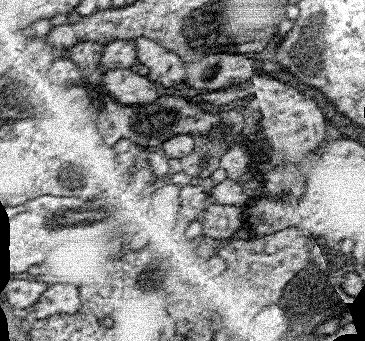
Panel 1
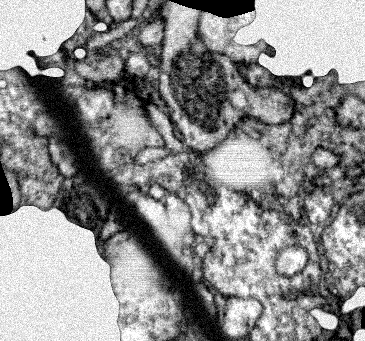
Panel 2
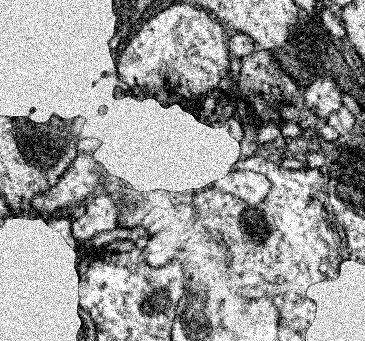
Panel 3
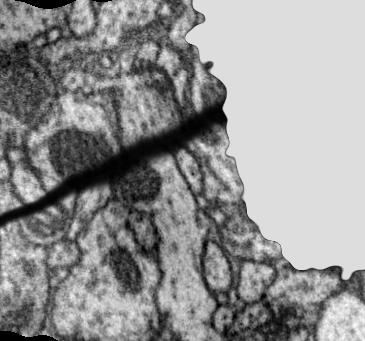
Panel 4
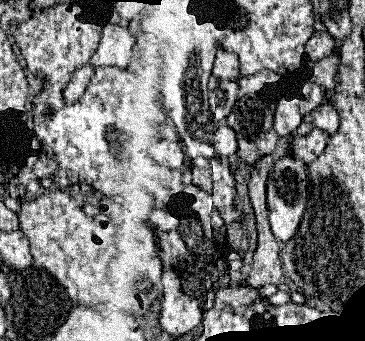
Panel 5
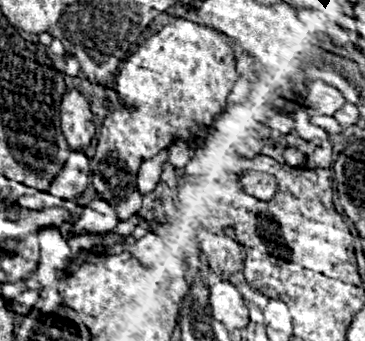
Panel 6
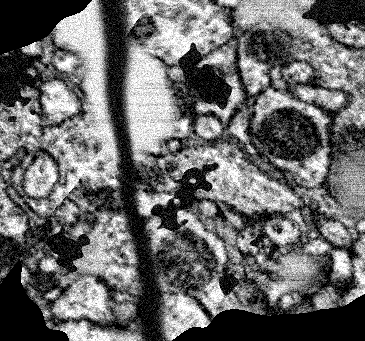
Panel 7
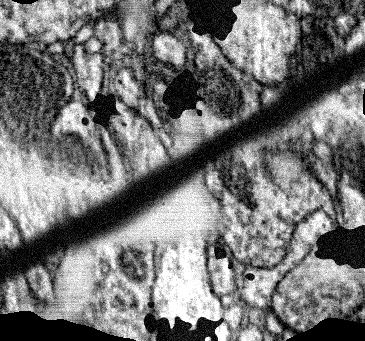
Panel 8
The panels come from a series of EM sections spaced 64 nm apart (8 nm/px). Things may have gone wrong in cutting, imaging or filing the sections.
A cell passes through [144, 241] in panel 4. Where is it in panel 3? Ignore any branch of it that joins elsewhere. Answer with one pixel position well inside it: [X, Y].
[161, 249]

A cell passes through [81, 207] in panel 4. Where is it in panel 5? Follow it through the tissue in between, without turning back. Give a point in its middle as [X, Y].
[252, 119]

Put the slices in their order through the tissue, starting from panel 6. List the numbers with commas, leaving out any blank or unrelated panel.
6, 3, 1, 5, 8, 7, 2, 4

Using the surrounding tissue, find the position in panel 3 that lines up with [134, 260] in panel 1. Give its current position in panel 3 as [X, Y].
[231, 237]

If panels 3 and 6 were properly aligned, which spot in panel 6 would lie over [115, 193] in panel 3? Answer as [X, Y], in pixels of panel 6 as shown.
[102, 197]

